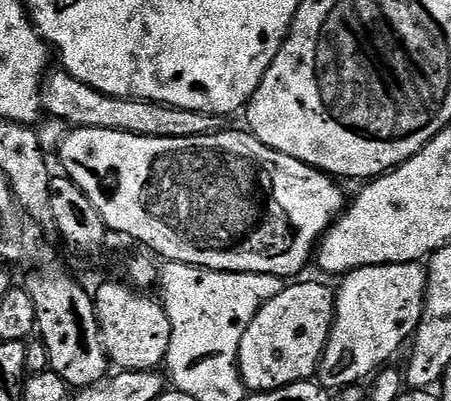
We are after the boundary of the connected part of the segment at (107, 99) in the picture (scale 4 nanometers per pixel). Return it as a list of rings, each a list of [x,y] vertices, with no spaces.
[[[62,68],[53,69],[45,77],[40,88],[40,105],[47,117],[49,114],[60,122],[69,122],[67,125],[72,128],[102,128],[147,138],[193,138],[203,134],[215,134],[222,126],[221,119],[214,114],[174,108],[161,102],[147,102],[141,98],[106,96],[90,88],[90,84],[74,80],[74,76],[70,76]]]

